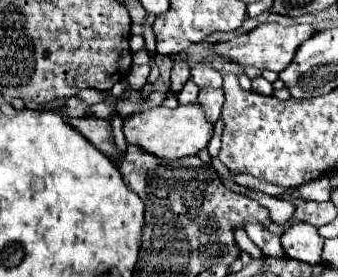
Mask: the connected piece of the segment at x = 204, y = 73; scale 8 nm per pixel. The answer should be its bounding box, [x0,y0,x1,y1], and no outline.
[191,63,223,89]

